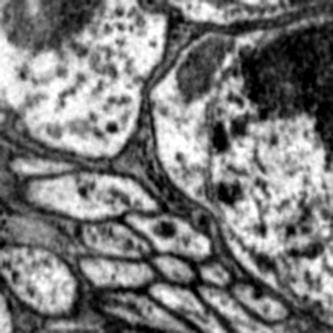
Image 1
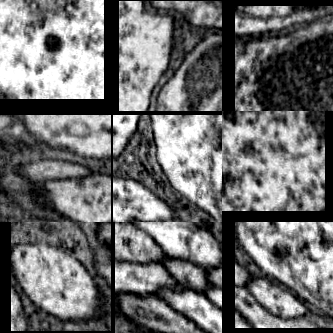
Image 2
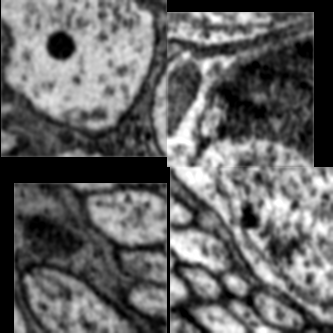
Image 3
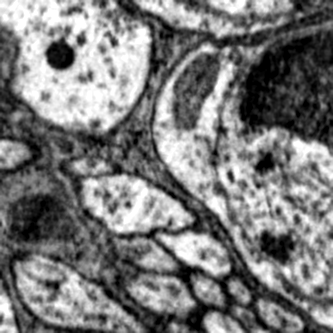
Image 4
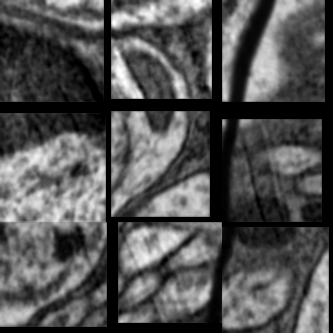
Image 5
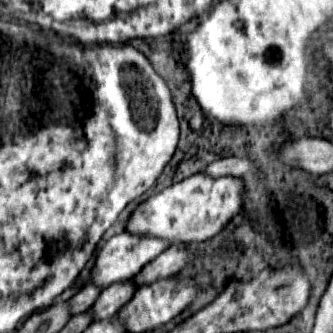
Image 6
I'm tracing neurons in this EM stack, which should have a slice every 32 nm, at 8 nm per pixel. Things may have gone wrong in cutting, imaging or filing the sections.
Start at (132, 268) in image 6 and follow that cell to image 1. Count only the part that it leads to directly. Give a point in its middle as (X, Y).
(169, 233)

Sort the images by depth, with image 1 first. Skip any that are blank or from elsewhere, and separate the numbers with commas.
1, 2, 3, 4, 5, 6

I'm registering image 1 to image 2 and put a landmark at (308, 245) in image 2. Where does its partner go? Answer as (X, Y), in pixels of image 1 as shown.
(296, 251)

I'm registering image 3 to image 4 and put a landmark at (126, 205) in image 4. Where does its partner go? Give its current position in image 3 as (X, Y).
(139, 221)

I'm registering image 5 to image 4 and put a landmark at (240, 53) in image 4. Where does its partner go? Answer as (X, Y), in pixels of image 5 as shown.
(98, 46)

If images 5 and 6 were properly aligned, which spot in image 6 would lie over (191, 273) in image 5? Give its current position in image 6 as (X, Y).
(166, 281)

